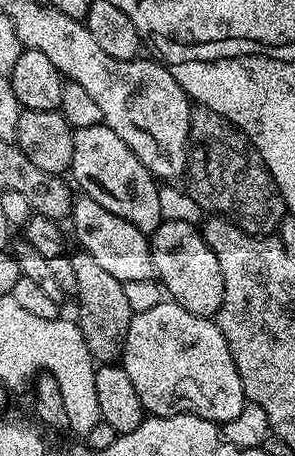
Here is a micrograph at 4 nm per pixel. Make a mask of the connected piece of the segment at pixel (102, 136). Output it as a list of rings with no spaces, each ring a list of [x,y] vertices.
[[[105,123],[75,128],[74,157],[70,175],[80,182],[85,196],[91,197],[102,209],[130,221],[138,230],[151,233],[162,221],[160,213],[161,188],[149,173],[148,167],[138,161],[138,157]]]

